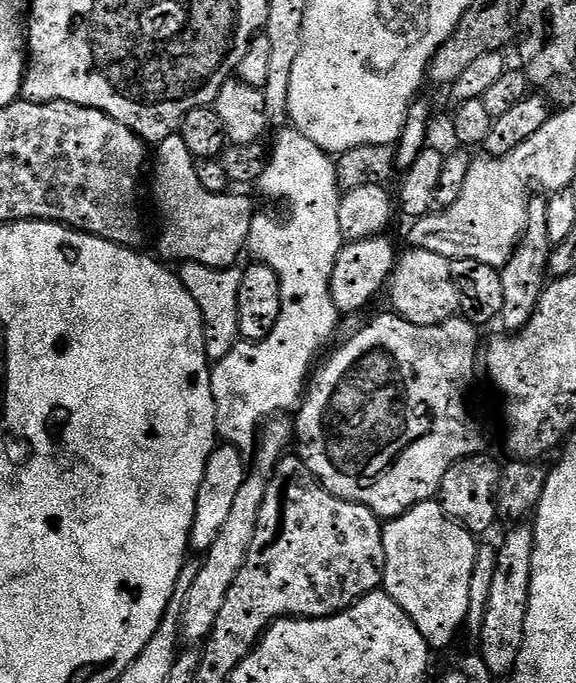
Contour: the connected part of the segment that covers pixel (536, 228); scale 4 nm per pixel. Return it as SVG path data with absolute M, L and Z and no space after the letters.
M536 194L528 202L528 228L520 237L520 242L512 252L506 266L500 269L502 278L502 310L498 317L503 331L515 334L523 330L536 313L538 302L550 280L548 260L552 256L554 245L546 234L546 210L548 201L543 195Z

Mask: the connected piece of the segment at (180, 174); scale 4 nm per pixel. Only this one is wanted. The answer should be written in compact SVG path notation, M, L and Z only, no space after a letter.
M179 133L162 140L155 152L154 196L162 216L159 255L165 261L172 259L207 268L235 267L238 258L245 253L247 232L256 215L251 200L234 192L206 190L198 181L196 159Z

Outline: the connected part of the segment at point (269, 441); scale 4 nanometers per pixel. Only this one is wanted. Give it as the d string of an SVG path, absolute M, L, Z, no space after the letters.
M273 418L261 427L254 447L256 461L251 461L250 471L245 475L242 490L234 498L234 506L226 518L222 530L218 530L218 538L214 538L214 546L210 546L200 569L194 578L194 586L186 590L184 609L180 615L180 634L189 645L196 646L208 639L212 633L214 622L218 622L218 614L222 611L222 602L226 602L226 594L230 594L230 586L234 586L234 578L238 578L238 570L246 562L246 554L250 550L250 542L254 542L254 530L258 526L258 514L262 510L262 498L266 498L268 481L273 472L285 459L288 443L294 440L294 424L288 418Z

